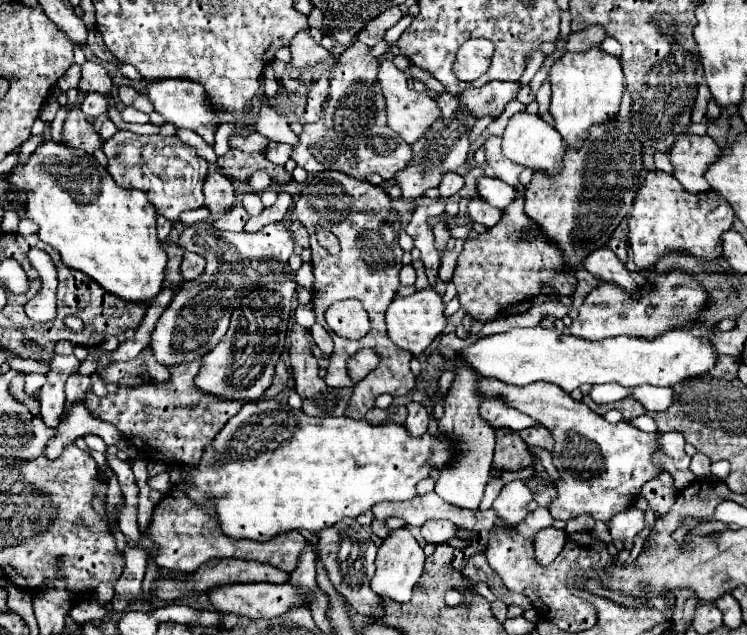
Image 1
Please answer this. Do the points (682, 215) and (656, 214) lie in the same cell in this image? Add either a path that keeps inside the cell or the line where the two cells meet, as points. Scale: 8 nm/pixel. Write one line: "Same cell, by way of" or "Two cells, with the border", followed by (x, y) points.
Same cell, by way of (670, 213)

